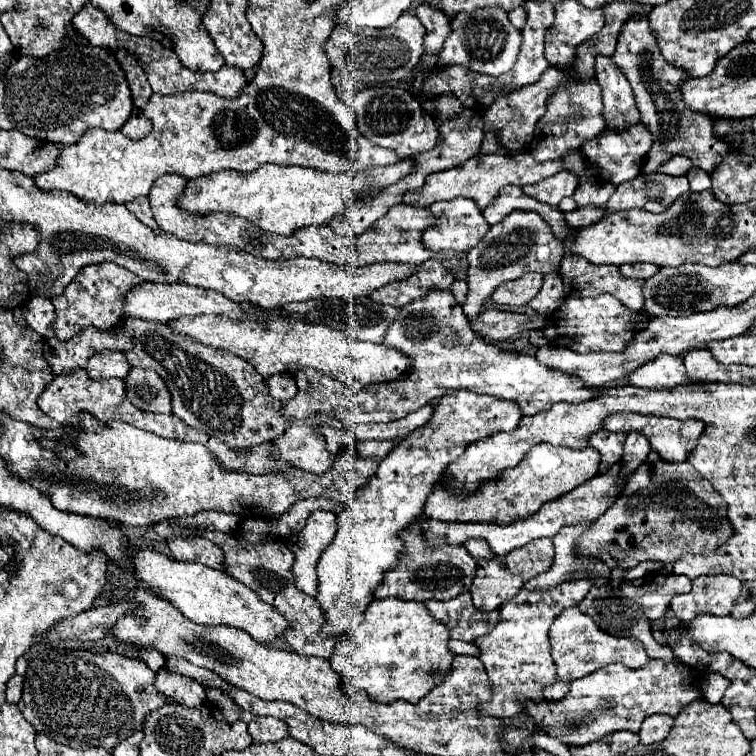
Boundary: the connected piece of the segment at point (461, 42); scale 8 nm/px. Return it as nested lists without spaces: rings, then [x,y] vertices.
[[[489,7],[489,9],[475,9],[471,13],[457,13],[451,21],[451,35],[445,41],[445,47],[439,55],[433,73],[449,65],[461,65],[483,75],[499,77],[515,65],[519,47],[521,47],[521,31],[511,25],[507,11],[499,7]]]

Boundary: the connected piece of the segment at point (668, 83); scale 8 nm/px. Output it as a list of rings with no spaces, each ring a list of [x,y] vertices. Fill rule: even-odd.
[[[645,15],[631,17],[625,23],[625,27],[619,35],[619,41],[617,41],[617,51],[613,55],[613,61],[617,63],[617,67],[623,71],[623,75],[631,83],[635,101],[637,101],[637,109],[641,113],[641,121],[647,123],[647,129],[653,135],[653,147],[641,169],[643,175],[655,173],[661,165],[665,165],[675,155],[685,155],[697,167],[711,173],[727,155],[731,155],[731,147],[727,147],[727,143],[723,139],[715,137],[711,117],[691,111],[681,101],[679,83],[689,79],[689,75],[685,71],[673,67],[671,63],[667,63],[661,57],[657,39],[651,33]]]

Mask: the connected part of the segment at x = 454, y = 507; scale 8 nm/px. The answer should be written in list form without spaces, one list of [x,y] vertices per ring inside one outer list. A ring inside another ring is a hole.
[[[539,443],[529,449],[527,459],[523,459],[519,467],[503,471],[499,479],[485,481],[479,493],[463,495],[451,489],[447,483],[435,485],[425,501],[425,515],[443,521],[509,523],[535,513],[543,503],[557,499],[567,491],[575,489],[577,485],[585,483],[587,479],[591,479],[593,475],[597,475],[599,463],[601,463],[601,455],[593,447],[569,449],[569,447],[551,447],[547,443]]]

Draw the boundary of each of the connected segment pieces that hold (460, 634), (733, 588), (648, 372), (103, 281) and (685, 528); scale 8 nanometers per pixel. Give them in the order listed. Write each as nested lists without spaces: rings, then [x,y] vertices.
[[[465,593],[461,599],[451,599],[451,601],[427,601],[429,615],[433,619],[439,619],[441,623],[447,623],[447,629],[451,633],[451,639],[461,639],[461,641],[475,641],[481,635],[487,635],[497,619],[499,611],[491,613],[479,613],[475,611],[471,603],[471,595]]]
[[[705,575],[693,579],[693,589],[671,599],[671,609],[677,619],[693,619],[699,613],[729,615],[739,603],[741,581],[731,575]]]
[[[657,355],[651,363],[643,363],[643,367],[631,371],[625,379],[629,385],[643,389],[671,389],[675,385],[693,383],[685,373],[679,355]]]
[[[101,263],[101,265],[87,265],[79,271],[79,275],[65,287],[63,295],[53,297],[51,303],[55,307],[55,323],[53,331],[61,341],[71,339],[83,327],[97,327],[109,329],[121,321],[123,313],[123,297],[129,289],[139,285],[141,279],[131,271],[115,265],[115,263]]]
[[[651,451],[645,463],[629,477],[623,493],[613,503],[611,509],[607,509],[587,531],[587,535],[581,535],[577,541],[579,553],[583,555],[595,555],[609,567],[625,565],[635,567],[641,561],[663,561],[663,563],[675,563],[683,551],[699,553],[699,551],[715,551],[715,547],[721,547],[731,539],[731,521],[727,519],[727,505],[723,497],[711,487],[709,481],[699,477],[689,465],[671,465],[661,461],[661,457]]]

